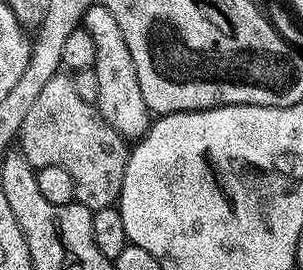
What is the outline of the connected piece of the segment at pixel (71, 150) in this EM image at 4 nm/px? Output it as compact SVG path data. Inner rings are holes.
M59 73L52 77L52 81L48 81L48 85L44 85L44 90L40 93L40 97L36 97L36 101L28 113L26 123L20 132L20 139L21 142L31 143L32 146L38 147L38 155L42 158L43 164L51 163L60 165L60 169L68 169L74 182L76 201L81 207L95 212L117 204L124 185L128 143L116 129L112 129L112 125L104 122L102 112L91 100L89 103L78 92L77 85L69 77L71 78L69 74Z

